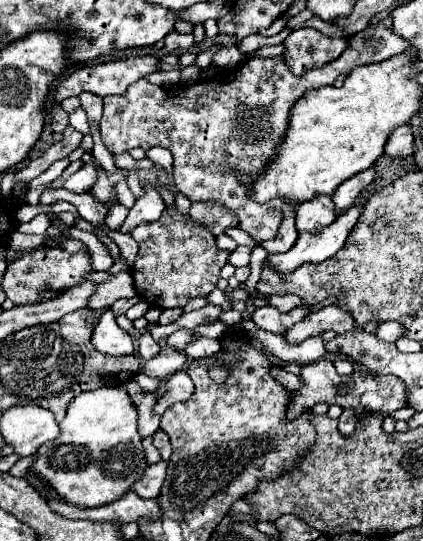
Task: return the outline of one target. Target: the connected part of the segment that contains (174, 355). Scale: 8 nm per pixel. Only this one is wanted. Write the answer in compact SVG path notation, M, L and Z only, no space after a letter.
M166 345L158 355L154 355L150 361L144 363L142 373L166 381L172 373L184 369L186 363L188 363L188 357L184 351L174 351L172 347Z

